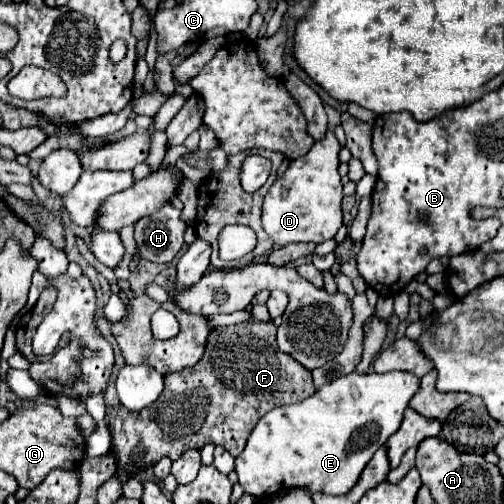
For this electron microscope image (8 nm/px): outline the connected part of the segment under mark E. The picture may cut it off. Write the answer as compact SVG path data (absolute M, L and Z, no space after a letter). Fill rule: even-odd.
M386 372L386 374L346 374L320 388L314 396L302 400L302 404L290 404L268 412L254 428L248 438L244 452L236 458L236 474L244 492L258 500L266 500L282 488L310 488L310 492L324 494L346 494L358 480L364 466L370 462L374 452L386 444L386 440L400 428L404 410L410 398L418 392L420 378L412 372Z

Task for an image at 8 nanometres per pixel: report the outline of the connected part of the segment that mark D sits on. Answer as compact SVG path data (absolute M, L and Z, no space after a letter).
M328 130L322 140L314 142L314 146L310 148L308 154L292 160L286 174L282 178L278 178L272 184L272 188L268 190L266 200L264 200L264 208L262 208L262 226L264 226L266 234L274 240L276 246L286 246L292 242L316 242L316 244L320 244L320 242L336 236L338 228L342 226L342 198L344 198L342 178L338 172L340 148L342 146L340 146L338 138L334 136L332 130Z

